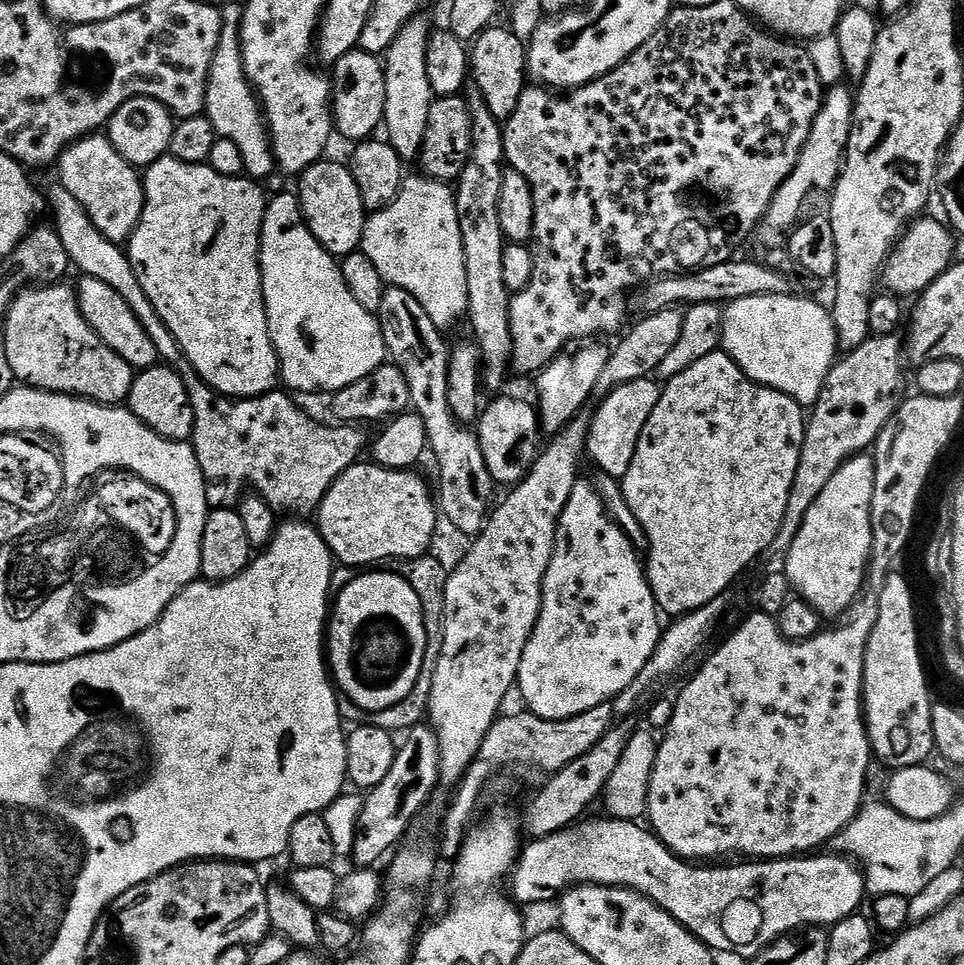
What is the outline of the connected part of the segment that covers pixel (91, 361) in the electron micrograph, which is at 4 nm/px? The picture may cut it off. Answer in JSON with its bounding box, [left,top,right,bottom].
[2,282,134,406]

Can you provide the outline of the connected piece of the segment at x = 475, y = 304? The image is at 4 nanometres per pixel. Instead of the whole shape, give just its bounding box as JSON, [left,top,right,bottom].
[454,87,512,388]

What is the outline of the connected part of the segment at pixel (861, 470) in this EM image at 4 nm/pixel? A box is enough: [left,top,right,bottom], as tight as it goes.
[786,455,876,618]

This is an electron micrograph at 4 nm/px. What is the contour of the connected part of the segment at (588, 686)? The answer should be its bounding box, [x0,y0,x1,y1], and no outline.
[516,482,662,720]

